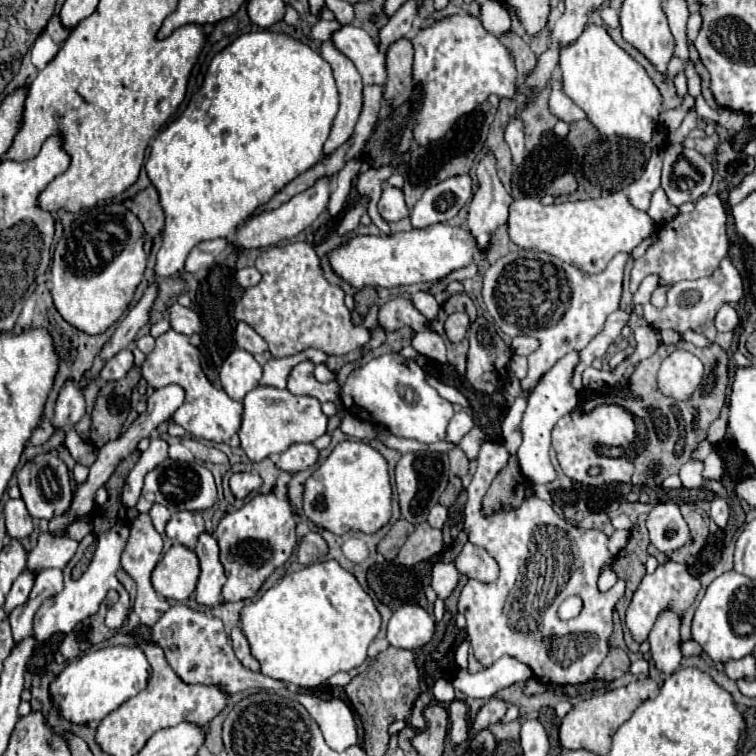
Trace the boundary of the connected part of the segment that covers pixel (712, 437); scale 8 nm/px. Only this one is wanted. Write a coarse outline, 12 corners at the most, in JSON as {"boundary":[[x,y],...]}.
{"boundary":[[724,407],[720,417],[707,431],[707,440],[716,444],[727,430],[728,409]]}

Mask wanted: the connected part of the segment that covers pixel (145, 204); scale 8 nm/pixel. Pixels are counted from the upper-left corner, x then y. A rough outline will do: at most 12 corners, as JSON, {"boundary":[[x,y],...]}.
{"boundary":[[142,189],[130,205],[146,231],[146,243],[160,235],[164,213],[158,191]]}

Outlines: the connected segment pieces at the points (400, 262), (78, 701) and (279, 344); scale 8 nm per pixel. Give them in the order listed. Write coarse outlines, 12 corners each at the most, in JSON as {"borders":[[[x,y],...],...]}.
{"borders":[[[466,227],[356,235],[332,249],[354,289],[438,281],[470,265]],[[138,645],[104,647],[50,683],[70,723],[102,721],[140,693],[150,663]],[[300,241],[264,249],[234,317],[274,357],[372,339]]]}

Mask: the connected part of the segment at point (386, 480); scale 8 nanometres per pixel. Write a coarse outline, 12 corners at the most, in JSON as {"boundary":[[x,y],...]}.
{"boundary":[[340,441],[306,479],[310,523],[376,533],[392,487],[384,457]]}

